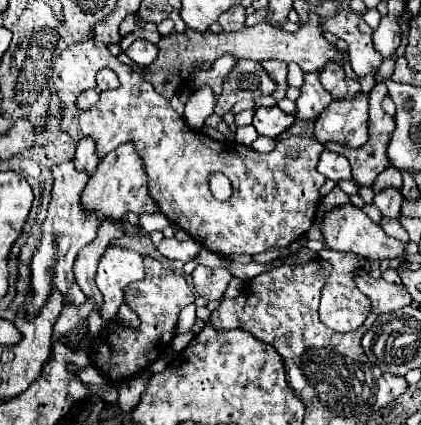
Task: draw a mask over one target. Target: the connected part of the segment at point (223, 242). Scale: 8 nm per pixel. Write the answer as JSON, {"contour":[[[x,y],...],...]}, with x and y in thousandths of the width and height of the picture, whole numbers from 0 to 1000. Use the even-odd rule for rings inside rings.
{"contour":[[[233,96],[162,111],[133,139],[124,186],[143,228],[143,304],[181,332],[223,322],[233,369],[314,332],[342,374],[361,468],[413,529],[437,539],[461,567],[475,567],[480,581],[523,600],[608,600],[679,581],[741,534],[760,473],[755,449],[774,421],[751,402],[770,341],[746,322],[689,318],[684,327],[665,327],[641,360],[613,360],[556,332],[508,332],[480,308],[456,308],[333,172],[285,148]],[[242,158],[266,158],[290,200],[271,214],[238,214],[238,233],[214,256],[185,256],[185,219],[228,209],[228,172]],[[689,341],[708,341],[713,355],[708,346],[691,351]],[[513,402],[551,426],[551,464],[532,478],[513,473],[494,445],[494,412]]]}

